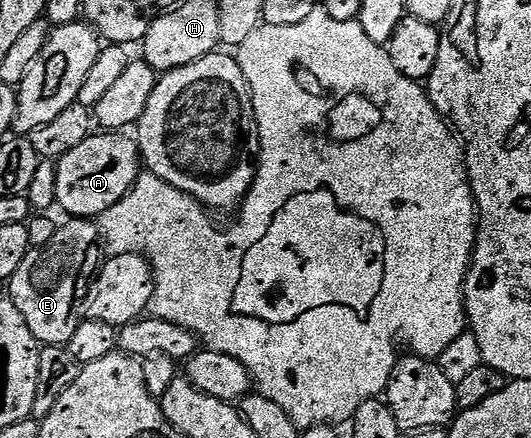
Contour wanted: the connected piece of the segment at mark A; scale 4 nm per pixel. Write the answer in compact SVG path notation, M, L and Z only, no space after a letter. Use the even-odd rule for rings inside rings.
M96 131L91 137L86 138L74 151L70 151L65 157L59 158L56 166L58 171L58 183L56 184L56 205L68 212L72 219L96 219L99 213L115 210L118 202L132 190L132 184L142 172L142 158L135 140L132 141L120 131Z

